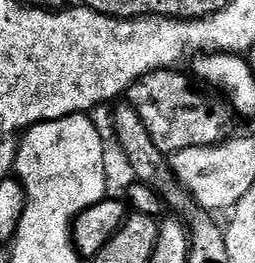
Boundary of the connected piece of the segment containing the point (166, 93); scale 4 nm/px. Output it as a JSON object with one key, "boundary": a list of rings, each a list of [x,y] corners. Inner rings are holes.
{"boundary":[[[161,68],[143,77],[130,89],[130,103],[139,112],[144,126],[154,135],[155,143],[163,150],[209,147],[222,143],[236,131],[237,113],[230,103],[198,92],[196,81],[188,76],[182,76],[179,70]]]}

